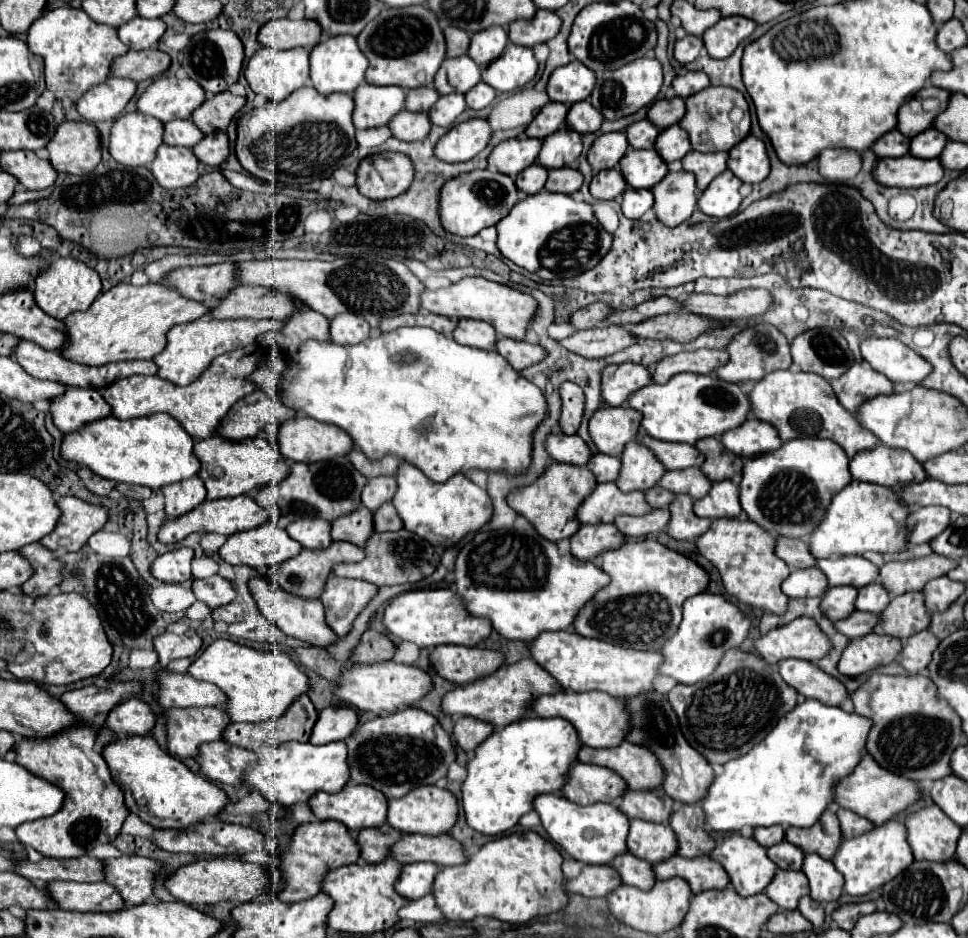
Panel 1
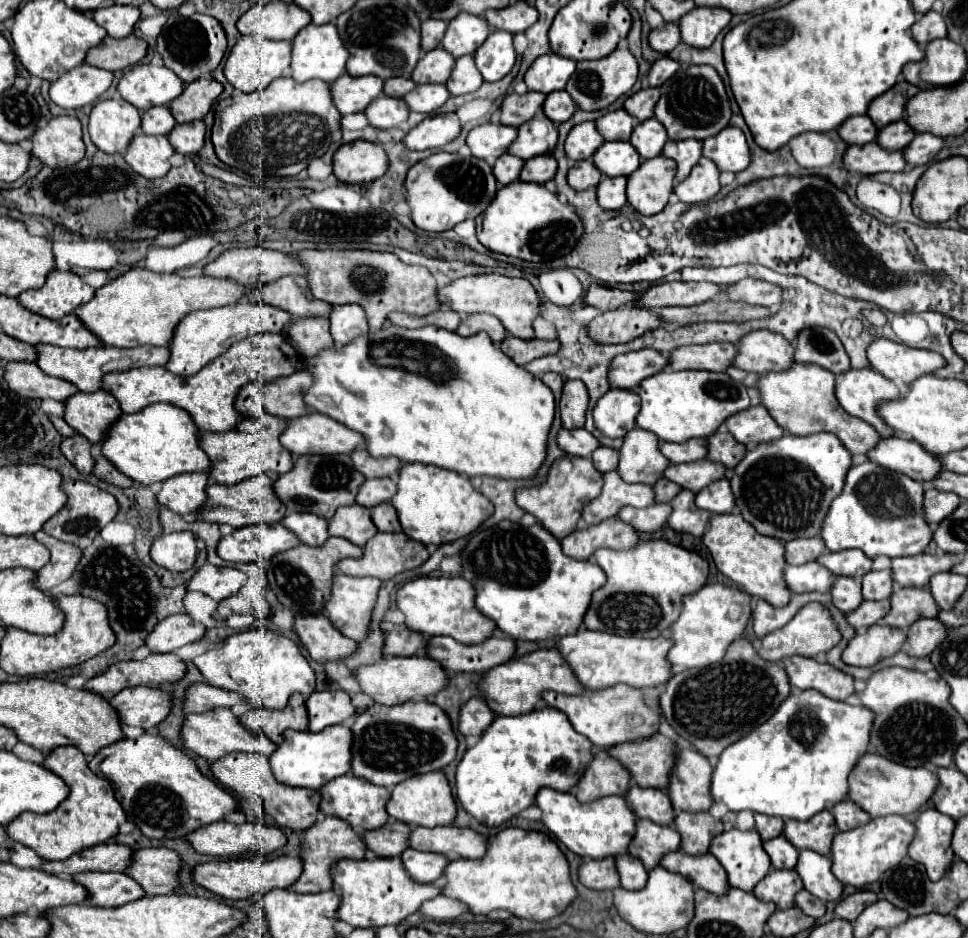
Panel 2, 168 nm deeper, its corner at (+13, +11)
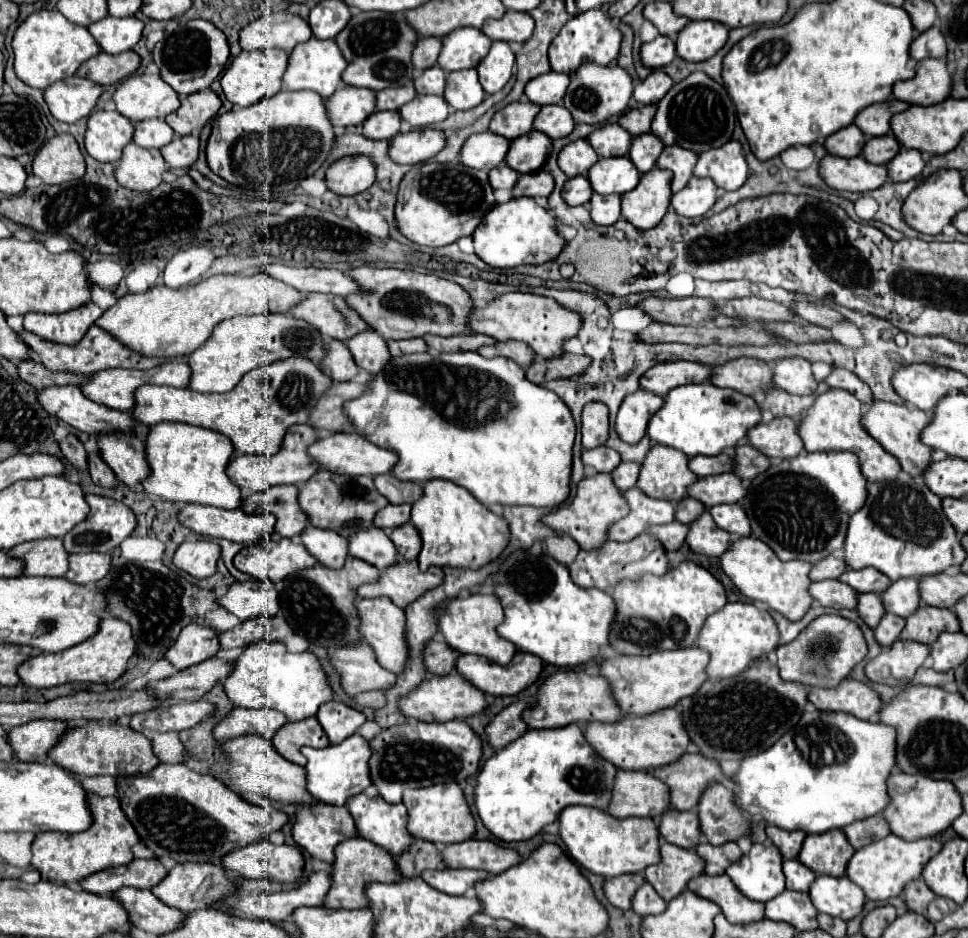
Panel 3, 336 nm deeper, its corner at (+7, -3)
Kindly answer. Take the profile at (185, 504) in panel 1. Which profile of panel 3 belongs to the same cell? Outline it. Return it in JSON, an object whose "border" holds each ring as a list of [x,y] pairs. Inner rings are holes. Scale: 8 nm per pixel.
{"border":[[[186,504],[178,512],[178,518],[186,528],[198,534],[232,542],[258,542],[270,538],[276,522],[272,514],[244,514],[242,510],[210,508],[204,504]]]}

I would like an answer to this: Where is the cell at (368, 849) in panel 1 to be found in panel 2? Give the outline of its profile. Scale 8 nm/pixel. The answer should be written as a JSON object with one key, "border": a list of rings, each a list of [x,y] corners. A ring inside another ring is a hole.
{"border":[[[390,818],[386,826],[364,832],[364,842],[372,852],[376,852],[376,856],[400,856],[406,848],[410,848],[410,826]]]}

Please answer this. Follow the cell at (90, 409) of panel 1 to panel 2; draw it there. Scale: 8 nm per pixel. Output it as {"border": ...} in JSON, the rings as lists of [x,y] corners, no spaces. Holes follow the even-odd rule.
{"border":[[[78,392],[66,402],[64,420],[82,436],[86,436],[92,444],[100,444],[110,430],[110,426],[122,416],[120,404],[116,398],[106,392]]]}

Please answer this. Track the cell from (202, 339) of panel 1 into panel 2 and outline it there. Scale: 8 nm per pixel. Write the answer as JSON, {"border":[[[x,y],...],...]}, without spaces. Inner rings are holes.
{"border":[[[240,300],[236,304],[228,304],[222,308],[208,308],[208,310],[196,310],[184,316],[184,320],[176,326],[174,340],[170,342],[170,362],[166,364],[166,370],[180,376],[192,376],[200,372],[206,364],[212,362],[212,358],[222,356],[228,346],[254,336],[254,334],[282,334],[286,326],[292,322],[292,314],[286,310],[280,310],[266,302],[252,302],[252,300]]]}

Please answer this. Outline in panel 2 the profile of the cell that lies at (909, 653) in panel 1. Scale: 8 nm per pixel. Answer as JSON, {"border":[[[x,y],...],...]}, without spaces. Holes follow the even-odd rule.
{"border":[[[922,618],[908,630],[906,652],[916,658],[930,656],[932,650],[936,650],[936,646],[940,646],[946,636],[948,628],[938,618]]]}

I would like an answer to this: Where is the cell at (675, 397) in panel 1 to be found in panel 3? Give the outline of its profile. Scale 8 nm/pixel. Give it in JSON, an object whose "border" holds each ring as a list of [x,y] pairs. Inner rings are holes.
{"border":[[[710,382],[686,384],[664,396],[664,406],[648,424],[648,438],[676,448],[690,458],[698,454],[716,456],[724,448],[734,448],[752,426],[760,424],[760,418],[760,408],[752,396],[744,396],[736,390],[724,390]]]}

